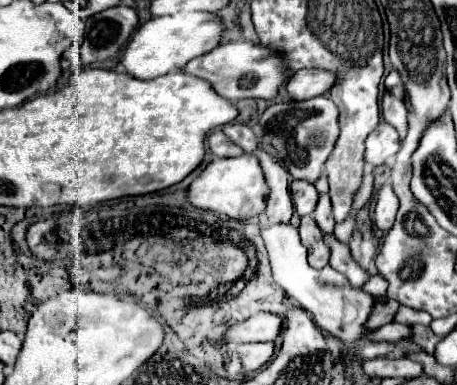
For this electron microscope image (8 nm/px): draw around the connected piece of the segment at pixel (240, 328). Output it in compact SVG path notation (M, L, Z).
M258 313L242 323L234 323L226 329L222 343L236 345L236 343L262 343L274 341L280 333L282 319L274 313Z

